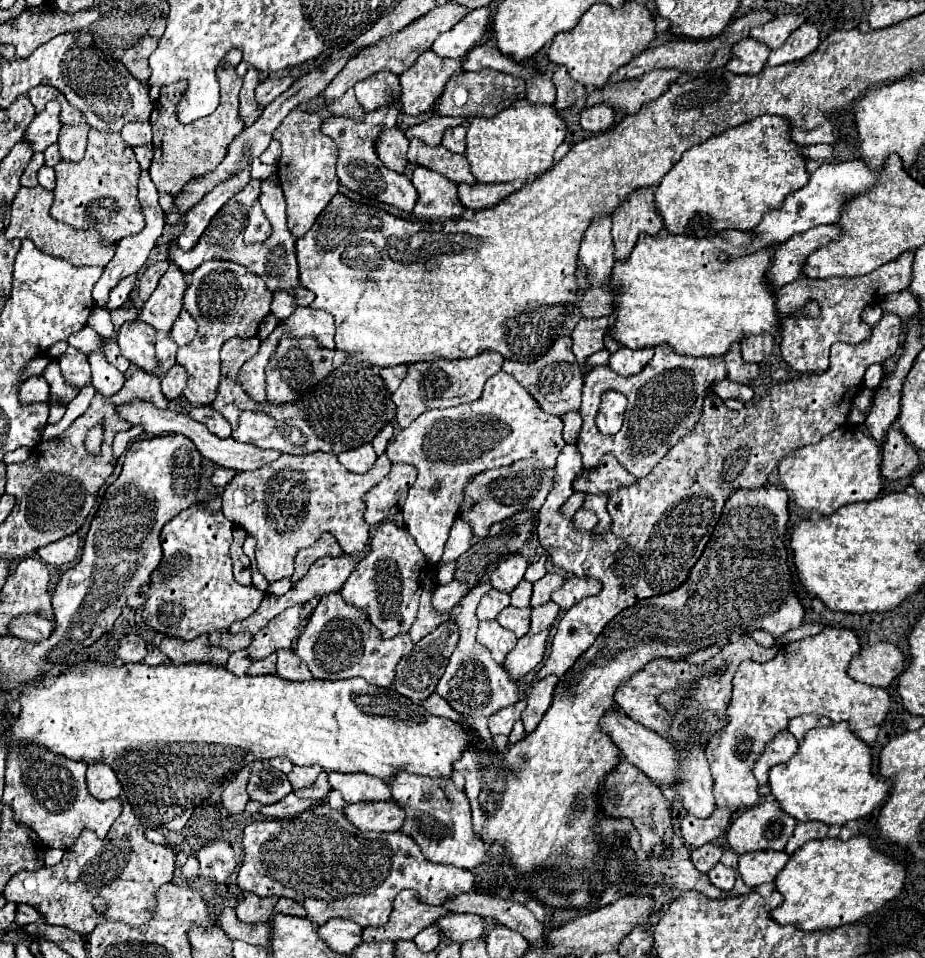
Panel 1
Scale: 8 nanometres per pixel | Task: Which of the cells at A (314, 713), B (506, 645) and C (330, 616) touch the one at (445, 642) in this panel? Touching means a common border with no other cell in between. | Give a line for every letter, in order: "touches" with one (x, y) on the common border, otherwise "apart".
A: touches (405, 696)
B: apart
C: touches (398, 662)

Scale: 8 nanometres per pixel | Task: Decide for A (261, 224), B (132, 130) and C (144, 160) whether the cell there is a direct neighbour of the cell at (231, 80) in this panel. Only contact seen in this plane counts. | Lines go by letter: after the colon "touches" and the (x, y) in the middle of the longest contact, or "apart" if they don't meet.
A: apart
B: touches (151, 130)
C: touches (152, 156)

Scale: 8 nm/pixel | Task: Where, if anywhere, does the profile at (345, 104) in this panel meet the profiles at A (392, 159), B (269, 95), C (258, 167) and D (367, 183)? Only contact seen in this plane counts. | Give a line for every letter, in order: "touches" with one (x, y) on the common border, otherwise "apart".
A: apart
B: apart
C: apart
D: touches (348, 117)

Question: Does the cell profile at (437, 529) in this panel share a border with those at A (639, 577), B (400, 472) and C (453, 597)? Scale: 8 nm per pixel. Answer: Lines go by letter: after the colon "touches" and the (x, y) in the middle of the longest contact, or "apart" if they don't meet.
A: touches (558, 454)
B: touches (412, 484)
C: apart

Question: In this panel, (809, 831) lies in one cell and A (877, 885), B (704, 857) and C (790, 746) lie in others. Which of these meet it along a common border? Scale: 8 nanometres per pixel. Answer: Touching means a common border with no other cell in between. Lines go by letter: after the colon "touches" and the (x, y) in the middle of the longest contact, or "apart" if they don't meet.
A: touches (806, 842)
B: apart
C: apart

